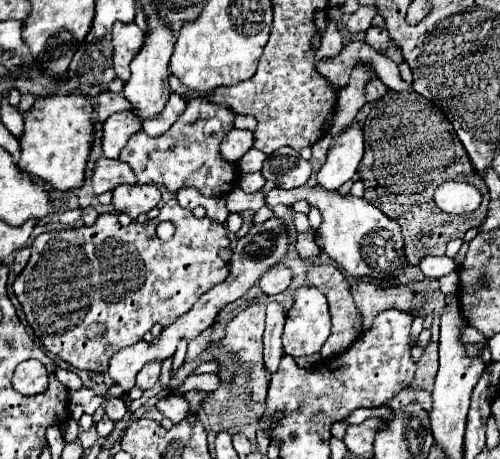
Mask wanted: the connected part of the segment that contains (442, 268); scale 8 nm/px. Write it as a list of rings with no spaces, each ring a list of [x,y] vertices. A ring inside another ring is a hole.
[[[428,255],[420,261],[418,265],[422,269],[422,273],[426,277],[432,277],[432,279],[440,279],[452,271],[456,271],[456,263],[452,259],[448,259],[446,255],[444,257],[434,257],[434,255]]]

